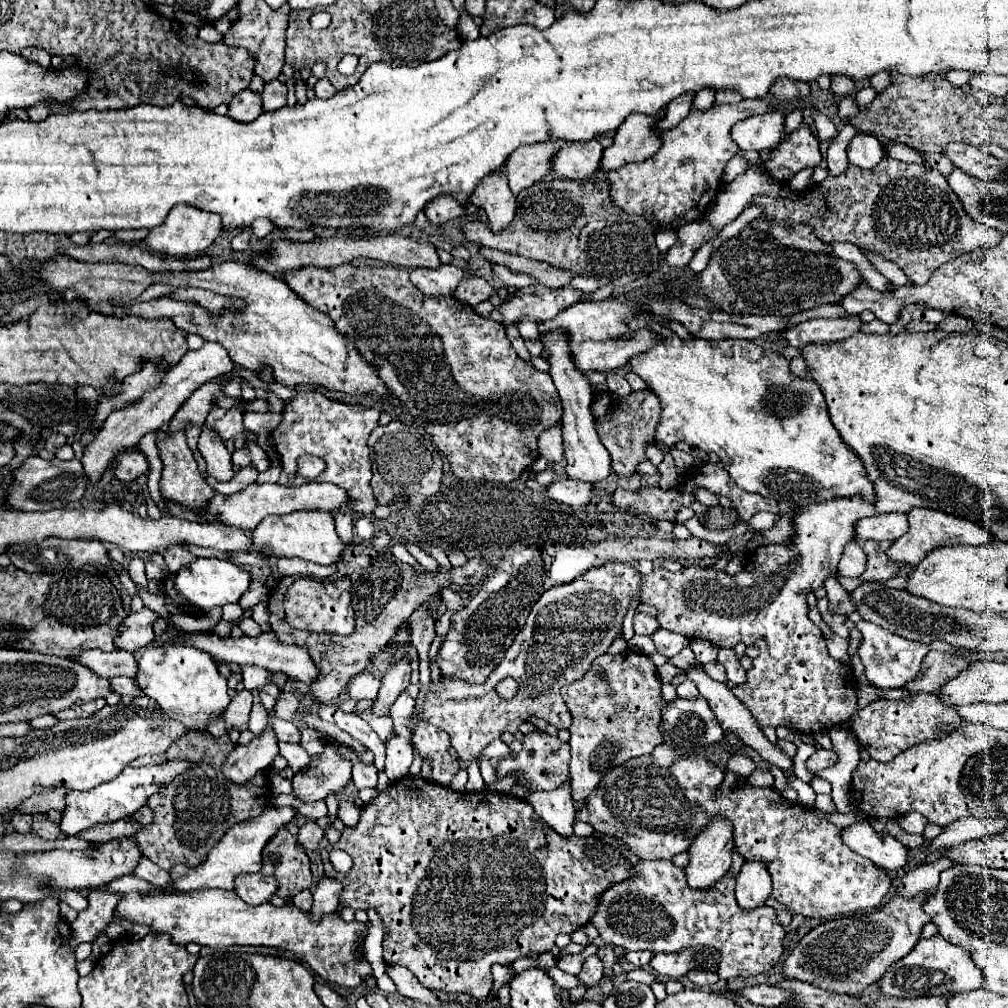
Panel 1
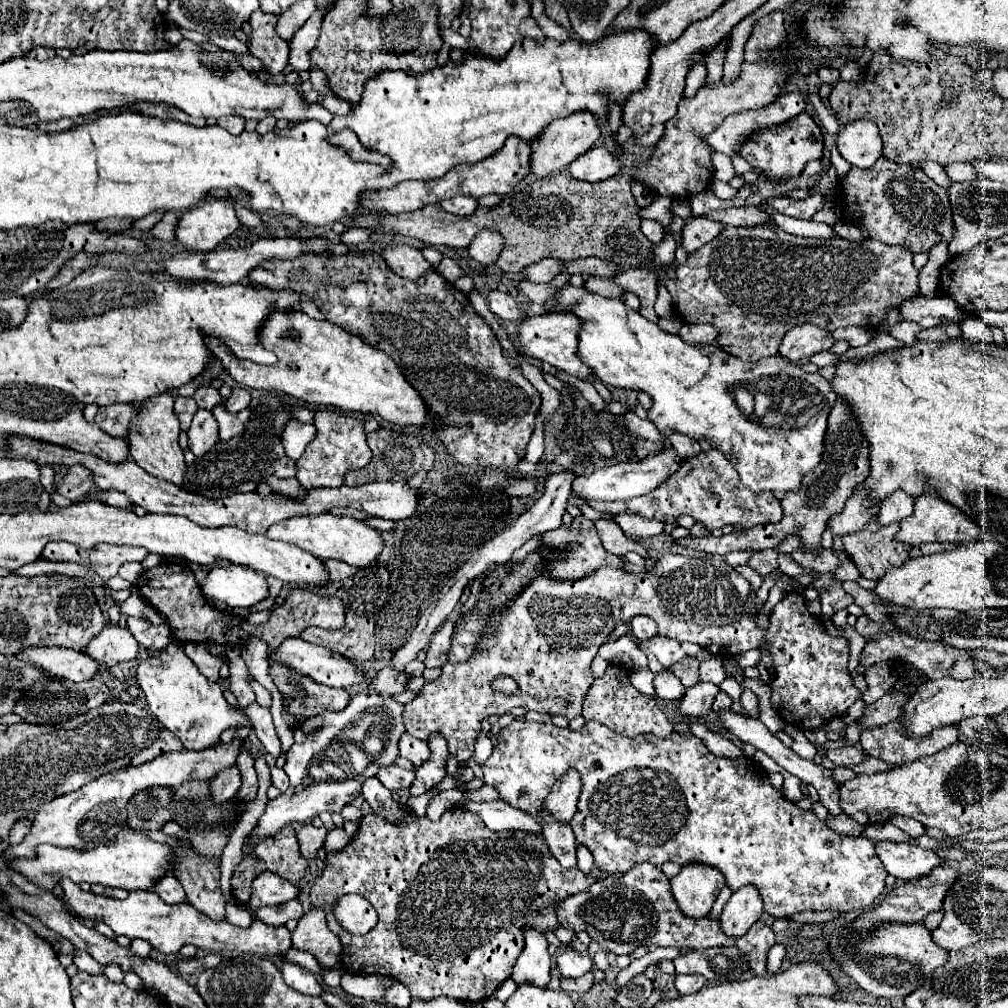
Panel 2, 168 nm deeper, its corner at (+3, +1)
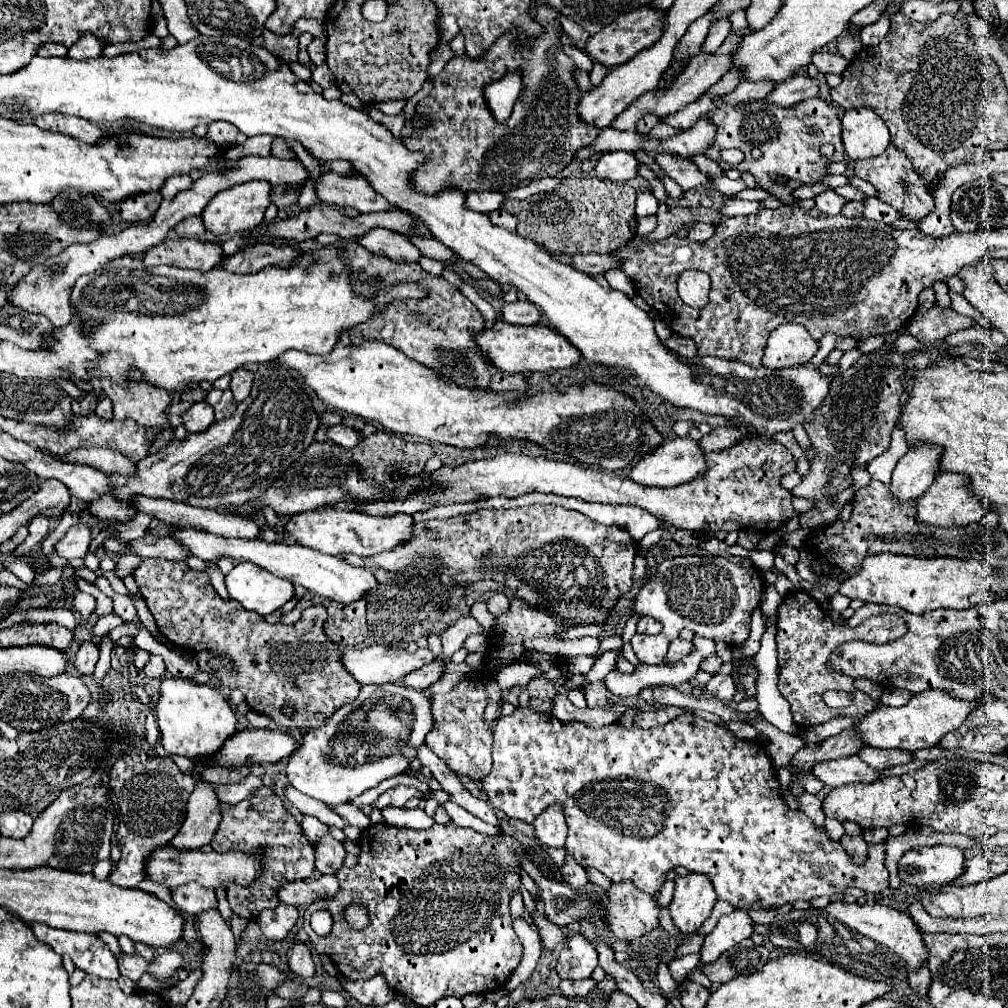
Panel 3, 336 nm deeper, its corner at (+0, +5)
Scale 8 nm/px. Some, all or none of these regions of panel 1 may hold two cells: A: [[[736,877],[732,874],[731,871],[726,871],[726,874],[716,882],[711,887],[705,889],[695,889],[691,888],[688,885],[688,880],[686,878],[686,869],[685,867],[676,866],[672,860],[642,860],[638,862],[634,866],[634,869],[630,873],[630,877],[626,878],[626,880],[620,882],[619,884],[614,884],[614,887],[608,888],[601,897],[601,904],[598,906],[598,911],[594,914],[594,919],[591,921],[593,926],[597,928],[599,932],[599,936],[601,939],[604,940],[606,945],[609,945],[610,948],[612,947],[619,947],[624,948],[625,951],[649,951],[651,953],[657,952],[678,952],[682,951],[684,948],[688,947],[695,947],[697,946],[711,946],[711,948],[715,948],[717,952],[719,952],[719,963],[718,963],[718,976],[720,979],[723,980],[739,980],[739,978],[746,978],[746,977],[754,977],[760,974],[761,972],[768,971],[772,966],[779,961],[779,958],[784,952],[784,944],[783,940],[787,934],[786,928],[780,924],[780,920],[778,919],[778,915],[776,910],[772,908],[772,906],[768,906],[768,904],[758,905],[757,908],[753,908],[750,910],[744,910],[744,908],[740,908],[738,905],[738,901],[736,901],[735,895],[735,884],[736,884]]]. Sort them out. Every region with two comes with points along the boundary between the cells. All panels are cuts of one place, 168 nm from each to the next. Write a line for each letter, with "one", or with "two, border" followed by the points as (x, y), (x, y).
A: one

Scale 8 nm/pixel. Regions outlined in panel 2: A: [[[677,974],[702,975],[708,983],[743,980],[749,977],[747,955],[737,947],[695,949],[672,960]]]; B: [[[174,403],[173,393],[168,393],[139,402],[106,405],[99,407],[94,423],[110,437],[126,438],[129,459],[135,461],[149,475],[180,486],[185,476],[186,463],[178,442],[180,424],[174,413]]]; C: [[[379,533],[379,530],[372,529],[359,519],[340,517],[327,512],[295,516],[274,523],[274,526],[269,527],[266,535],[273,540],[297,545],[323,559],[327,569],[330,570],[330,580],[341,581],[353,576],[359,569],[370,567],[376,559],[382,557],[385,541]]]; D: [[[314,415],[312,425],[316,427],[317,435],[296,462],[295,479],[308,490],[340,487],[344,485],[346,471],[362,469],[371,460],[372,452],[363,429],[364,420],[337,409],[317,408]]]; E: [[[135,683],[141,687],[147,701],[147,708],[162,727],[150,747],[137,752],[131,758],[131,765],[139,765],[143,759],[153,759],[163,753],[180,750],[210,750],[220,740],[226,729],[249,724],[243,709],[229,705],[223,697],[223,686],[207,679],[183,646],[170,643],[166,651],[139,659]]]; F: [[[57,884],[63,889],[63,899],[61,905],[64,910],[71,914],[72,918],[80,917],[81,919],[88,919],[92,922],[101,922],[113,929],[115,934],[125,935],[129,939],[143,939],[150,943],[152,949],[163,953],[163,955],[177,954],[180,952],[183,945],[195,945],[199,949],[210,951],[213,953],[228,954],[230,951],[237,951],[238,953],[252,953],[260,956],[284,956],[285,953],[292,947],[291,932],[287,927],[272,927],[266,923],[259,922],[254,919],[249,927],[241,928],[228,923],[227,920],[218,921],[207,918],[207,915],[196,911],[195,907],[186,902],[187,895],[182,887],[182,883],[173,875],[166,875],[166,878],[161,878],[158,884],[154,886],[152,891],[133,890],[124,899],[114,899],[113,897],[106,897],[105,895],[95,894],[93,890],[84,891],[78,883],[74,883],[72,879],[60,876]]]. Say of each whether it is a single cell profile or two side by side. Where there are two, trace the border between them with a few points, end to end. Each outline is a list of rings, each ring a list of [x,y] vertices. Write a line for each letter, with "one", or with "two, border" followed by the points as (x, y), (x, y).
A: one
B: two, border (132, 403), (136, 411), (129, 420), (126, 437)
C: two, border (324, 560), (341, 560), (354, 565), (358, 569)
D: one
E: two, border (162, 728), (169, 730), (179, 740), (180, 745), (184, 749)
F: two, border (153, 891), (169, 904), (177, 905), (180, 902), (185, 902)

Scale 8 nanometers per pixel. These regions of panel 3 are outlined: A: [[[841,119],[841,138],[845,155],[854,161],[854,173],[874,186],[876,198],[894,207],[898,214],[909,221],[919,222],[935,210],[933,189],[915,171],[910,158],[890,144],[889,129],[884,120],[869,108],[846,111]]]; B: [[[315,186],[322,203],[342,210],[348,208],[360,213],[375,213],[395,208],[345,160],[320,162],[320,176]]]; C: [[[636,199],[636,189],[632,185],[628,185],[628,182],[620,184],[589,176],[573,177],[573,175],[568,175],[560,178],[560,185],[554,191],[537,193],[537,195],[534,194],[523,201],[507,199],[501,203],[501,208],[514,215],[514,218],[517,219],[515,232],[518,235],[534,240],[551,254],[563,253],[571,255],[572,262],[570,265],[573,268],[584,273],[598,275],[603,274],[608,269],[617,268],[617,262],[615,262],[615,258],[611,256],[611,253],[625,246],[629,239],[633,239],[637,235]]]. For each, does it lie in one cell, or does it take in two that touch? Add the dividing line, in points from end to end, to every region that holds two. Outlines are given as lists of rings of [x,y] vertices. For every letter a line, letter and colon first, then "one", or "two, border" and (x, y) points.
A: two, border (889, 143), (878, 156), (858, 159), (854, 162)
B: two, border (359, 174), (341, 176), (330, 171), (320, 176)
C: two, border (610, 254), (587, 252), (571, 255)

